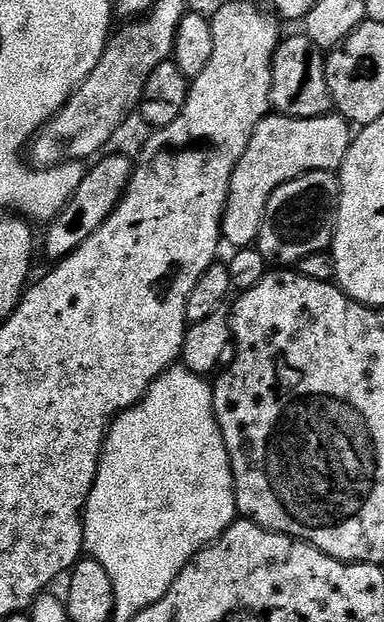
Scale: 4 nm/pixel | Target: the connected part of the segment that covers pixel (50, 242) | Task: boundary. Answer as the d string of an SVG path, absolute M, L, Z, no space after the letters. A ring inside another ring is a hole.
M108 154L94 161L86 169L83 180L79 188L75 188L71 200L57 213L57 217L44 227L45 254L53 258L52 260L63 259L71 252L75 252L75 248L79 248L83 240L90 238L121 202L121 197L125 194L133 175L135 162L132 157L129 159L125 154Z

